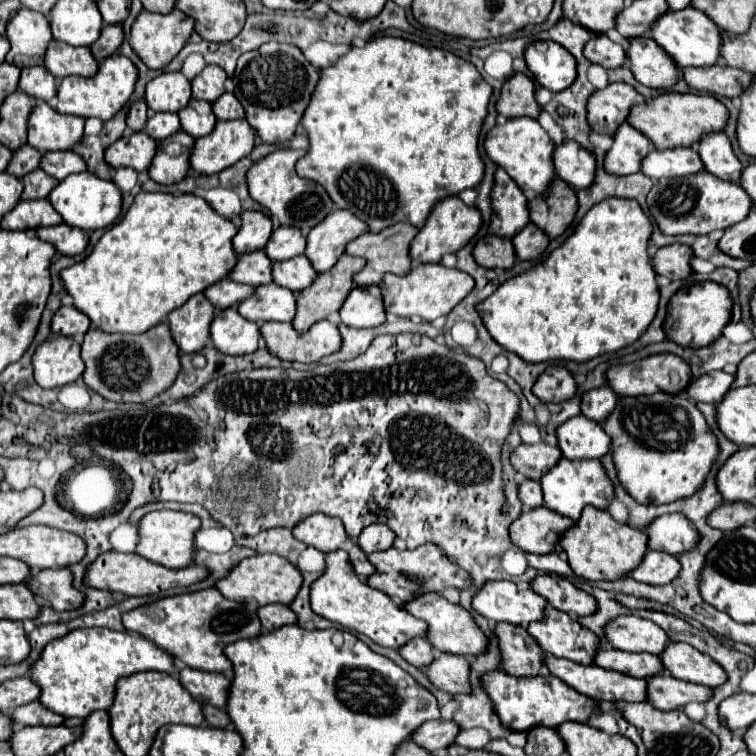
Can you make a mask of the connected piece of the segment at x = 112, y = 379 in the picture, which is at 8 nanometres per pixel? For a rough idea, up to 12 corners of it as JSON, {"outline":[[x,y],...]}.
{"outline":[[166,321],[142,335],[90,329],[84,383],[144,403],[180,371]]}

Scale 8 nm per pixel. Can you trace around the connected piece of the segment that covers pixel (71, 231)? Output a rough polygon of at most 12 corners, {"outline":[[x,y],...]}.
{"outline":[[66,223],[36,229],[60,255],[78,255],[88,245],[82,229]]}

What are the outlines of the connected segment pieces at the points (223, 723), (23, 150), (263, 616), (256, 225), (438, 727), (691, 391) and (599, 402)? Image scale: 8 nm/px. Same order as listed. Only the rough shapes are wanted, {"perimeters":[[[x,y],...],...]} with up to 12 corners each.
{"perimeters":[[[204,705],[210,727],[230,727],[226,709]],[[30,145],[16,149],[6,173],[24,177],[38,169],[42,153]],[[266,605],[258,617],[266,631],[296,623],[288,605]],[[242,211],[232,239],[236,255],[264,249],[272,221],[260,211]],[[436,719],[412,735],[428,751],[450,747],[458,723]],[[710,371],[692,379],[686,393],[694,401],[718,403],[734,375]],[[604,385],[582,395],[582,415],[604,421],[616,407],[614,391]]]}

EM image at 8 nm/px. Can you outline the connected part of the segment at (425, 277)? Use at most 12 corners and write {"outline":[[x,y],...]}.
{"outline":[[444,265],[384,275],[384,307],[398,317],[448,315],[474,279]]}

